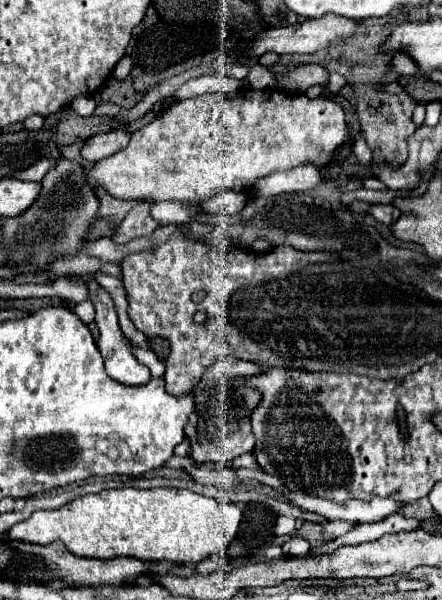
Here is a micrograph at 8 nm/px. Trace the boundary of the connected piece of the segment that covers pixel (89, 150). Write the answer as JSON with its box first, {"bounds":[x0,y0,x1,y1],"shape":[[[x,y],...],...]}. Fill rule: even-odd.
{"bounds":[80,130,130,162],"shape":[[[124,130],[96,134],[84,142],[80,154],[82,154],[82,158],[86,158],[90,162],[98,162],[98,160],[108,158],[108,156],[116,154],[118,150],[122,150],[128,144],[128,140],[130,140],[130,134],[126,134]]]}

